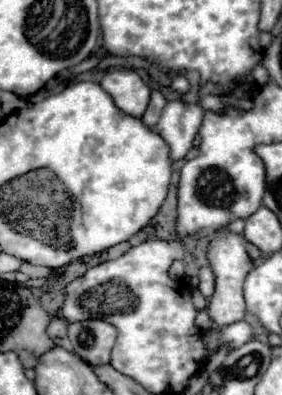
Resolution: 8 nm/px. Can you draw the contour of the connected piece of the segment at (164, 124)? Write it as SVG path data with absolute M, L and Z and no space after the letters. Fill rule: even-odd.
M174 100L164 106L156 132L168 144L172 162L182 160L188 154L202 124L202 118L204 110L198 104L186 104L182 100Z

